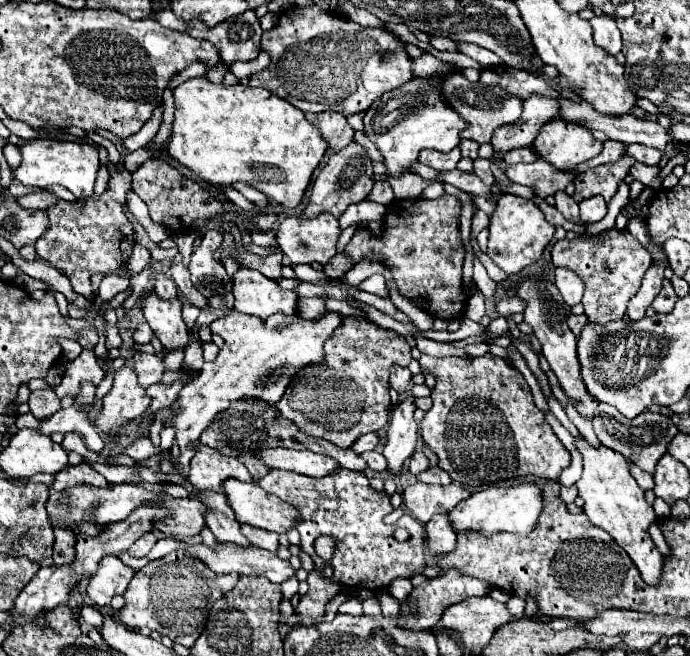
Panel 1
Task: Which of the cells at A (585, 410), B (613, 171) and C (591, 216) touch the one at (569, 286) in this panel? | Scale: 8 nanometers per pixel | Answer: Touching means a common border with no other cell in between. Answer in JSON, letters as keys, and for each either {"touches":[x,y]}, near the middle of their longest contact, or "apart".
{"A":{"touches":[560,295]},"B":"apart","C":"apart"}

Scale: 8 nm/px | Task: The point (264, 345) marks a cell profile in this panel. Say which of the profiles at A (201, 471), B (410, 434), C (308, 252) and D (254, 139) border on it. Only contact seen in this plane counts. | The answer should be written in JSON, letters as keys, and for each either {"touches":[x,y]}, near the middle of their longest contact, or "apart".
{"A":{"touches":[190,461]},"B":"apart","C":"apart","D":"apart"}

